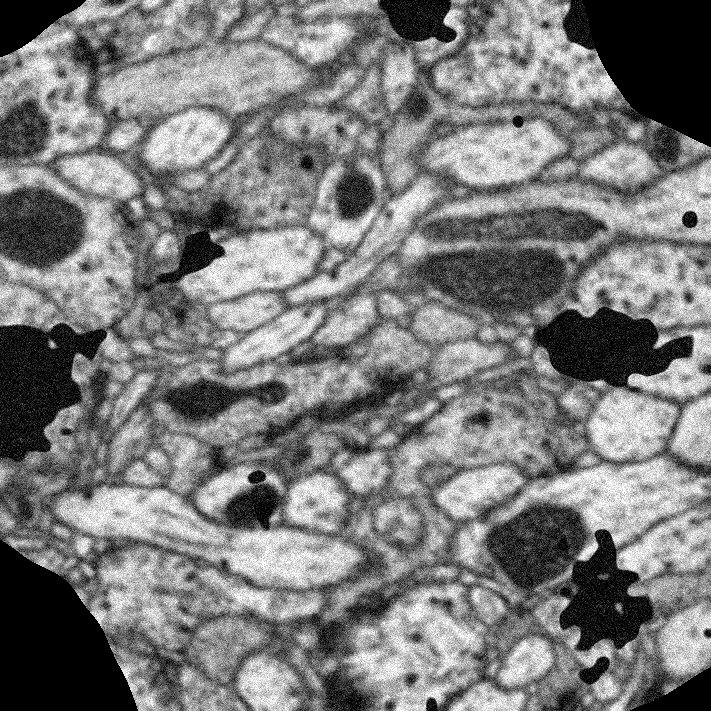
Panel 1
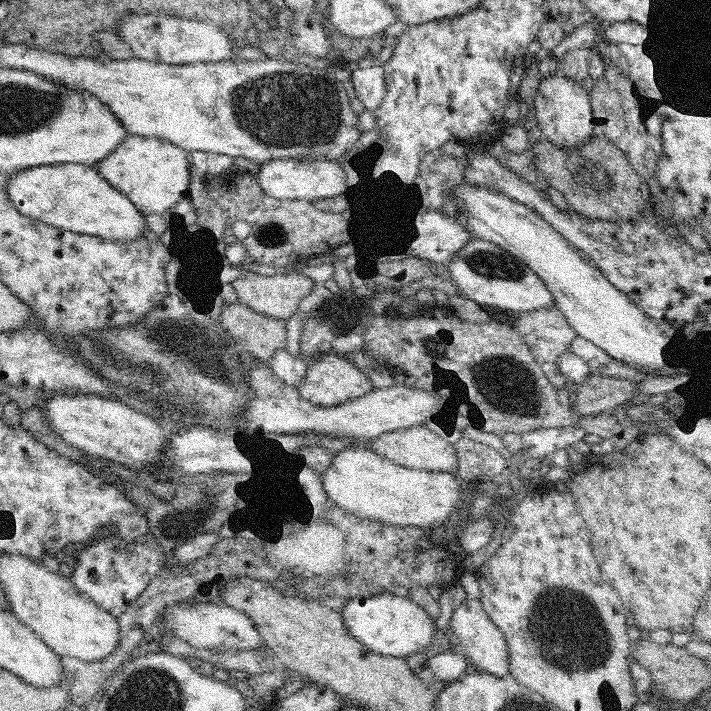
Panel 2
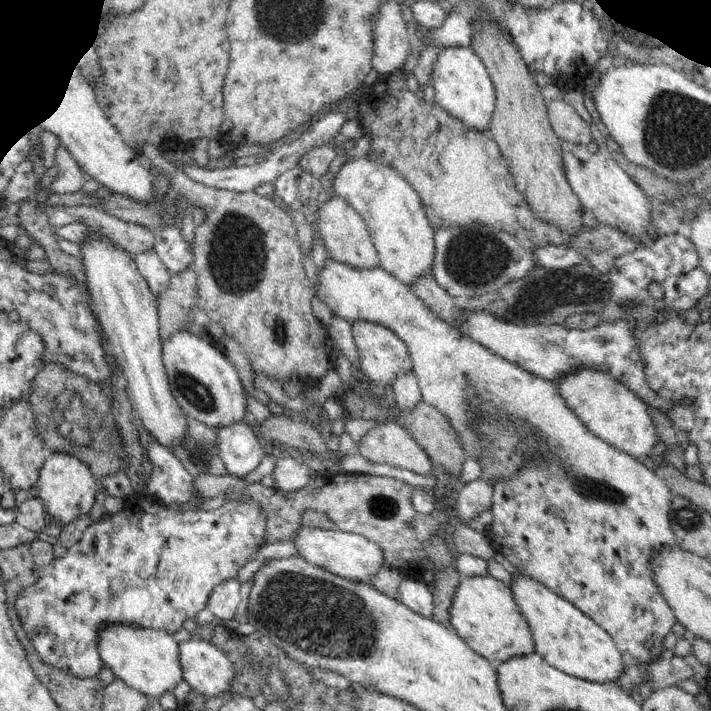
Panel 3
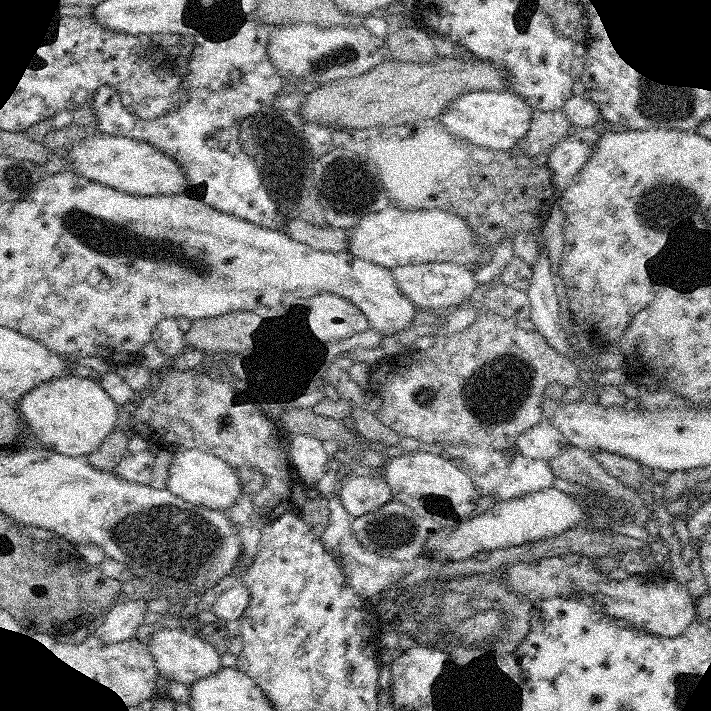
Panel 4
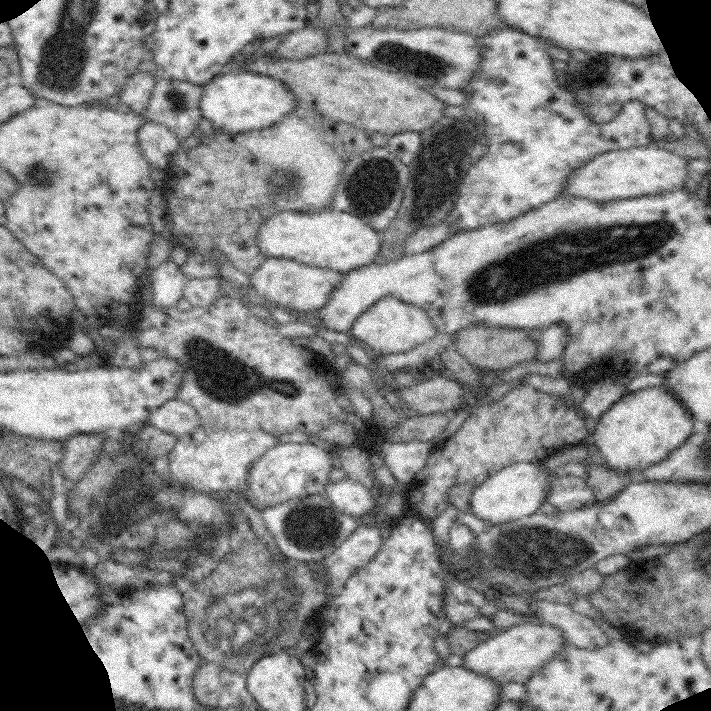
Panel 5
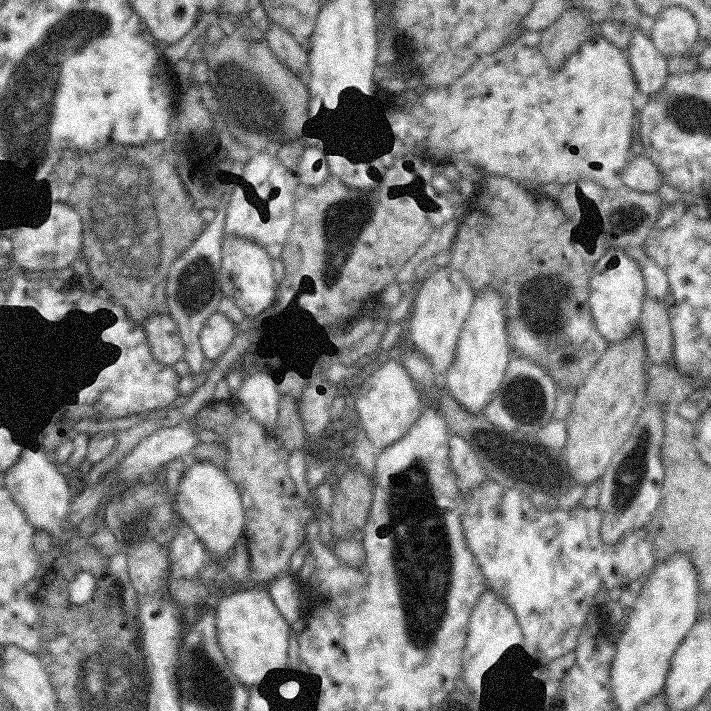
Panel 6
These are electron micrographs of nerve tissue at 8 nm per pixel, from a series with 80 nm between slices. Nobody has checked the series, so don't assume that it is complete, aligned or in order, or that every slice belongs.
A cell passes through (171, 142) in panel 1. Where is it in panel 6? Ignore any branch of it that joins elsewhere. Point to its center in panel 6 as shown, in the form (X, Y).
(617, 292)

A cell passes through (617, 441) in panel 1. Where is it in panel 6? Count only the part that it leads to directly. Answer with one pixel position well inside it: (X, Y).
(254, 635)

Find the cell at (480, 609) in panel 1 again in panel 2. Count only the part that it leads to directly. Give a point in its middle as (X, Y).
(369, 84)

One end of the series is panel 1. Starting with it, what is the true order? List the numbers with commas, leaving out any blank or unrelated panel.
1, 2, 3, 4, 5, 6

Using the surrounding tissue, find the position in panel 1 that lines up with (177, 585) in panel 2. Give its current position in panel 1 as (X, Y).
(388, 54)

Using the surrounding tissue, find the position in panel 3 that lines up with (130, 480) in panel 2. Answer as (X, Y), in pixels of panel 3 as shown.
(604, 344)

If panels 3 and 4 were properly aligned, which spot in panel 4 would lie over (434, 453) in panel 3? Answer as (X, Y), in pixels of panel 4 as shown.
(227, 345)

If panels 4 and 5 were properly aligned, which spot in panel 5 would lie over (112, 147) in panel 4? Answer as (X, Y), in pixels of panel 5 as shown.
(628, 159)

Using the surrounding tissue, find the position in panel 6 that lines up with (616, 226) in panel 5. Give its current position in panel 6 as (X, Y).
(440, 610)

